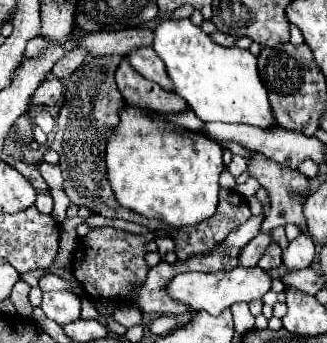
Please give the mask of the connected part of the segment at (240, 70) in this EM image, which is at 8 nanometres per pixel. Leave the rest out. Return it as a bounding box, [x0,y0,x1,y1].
[154,19,276,129]

